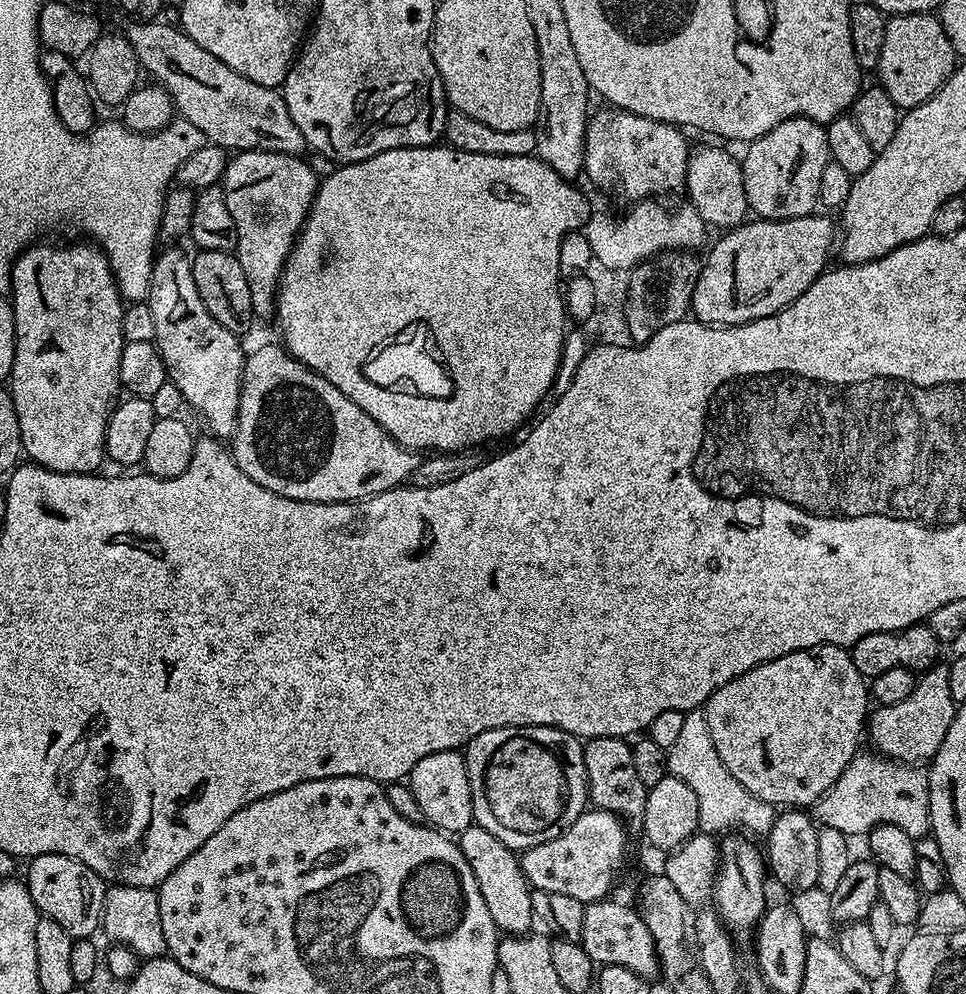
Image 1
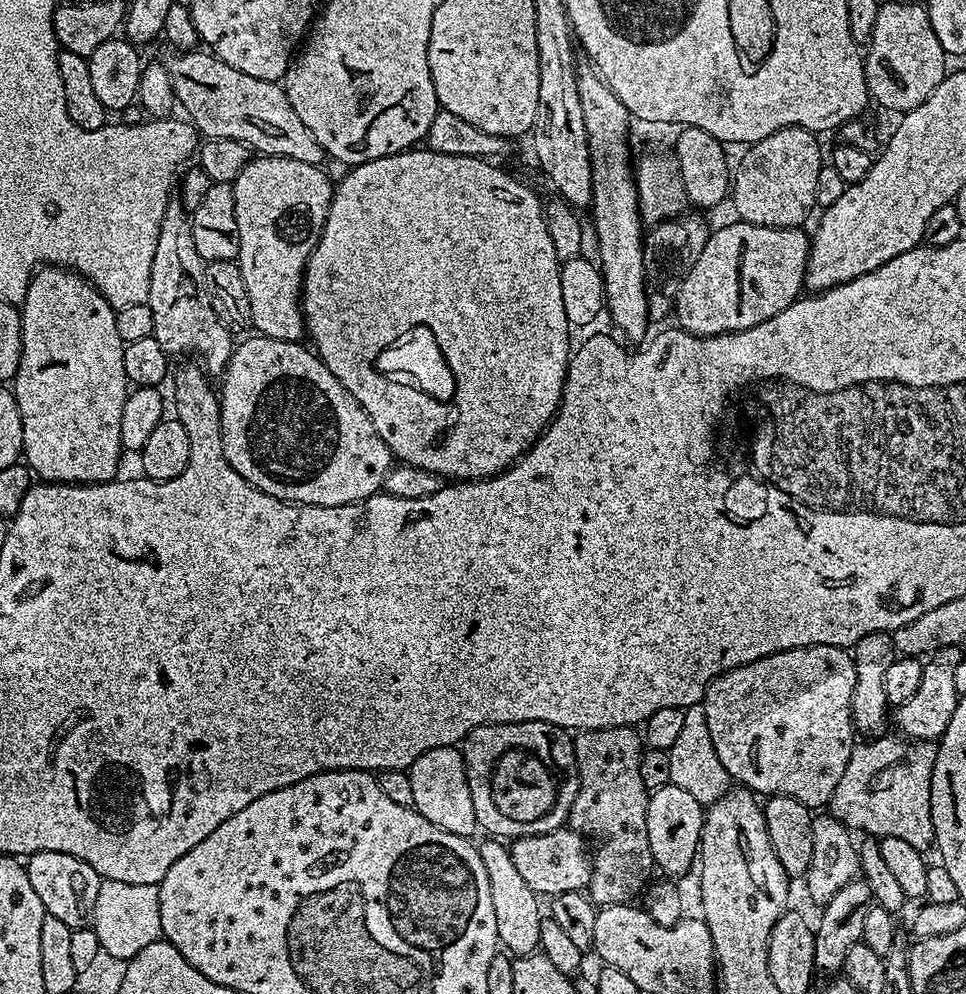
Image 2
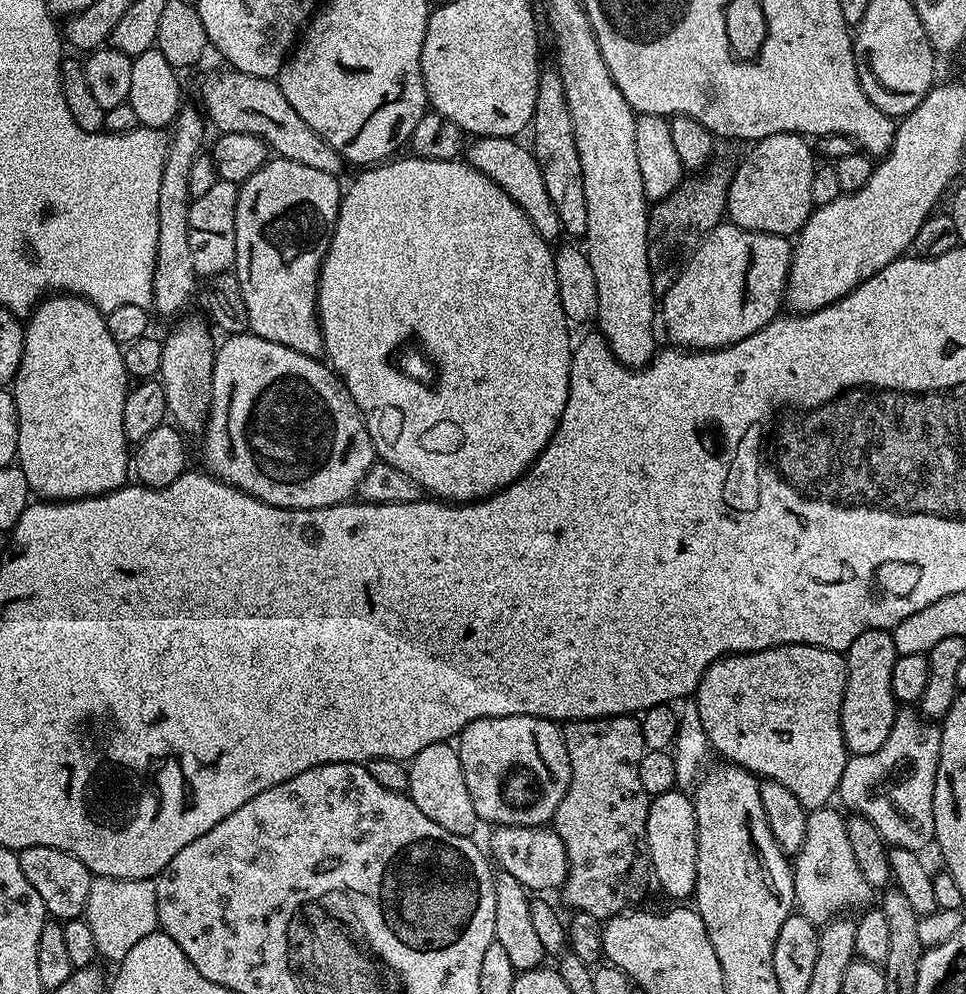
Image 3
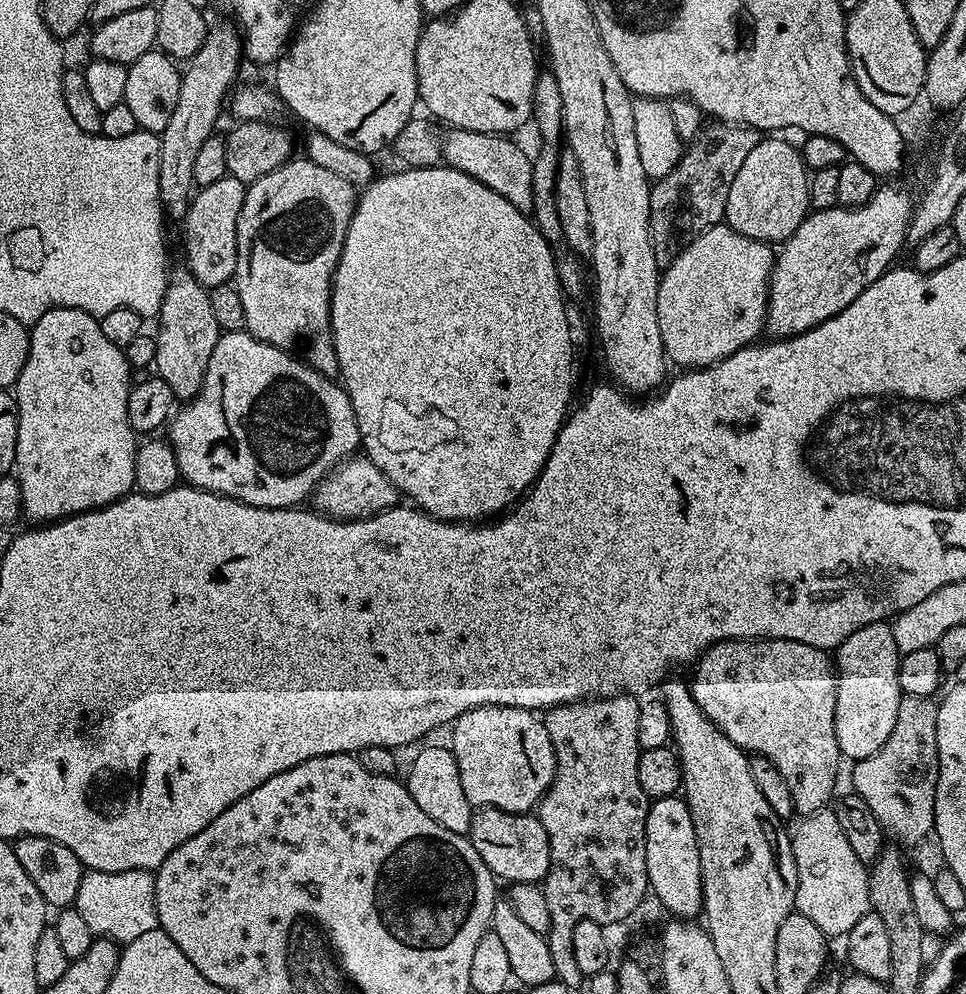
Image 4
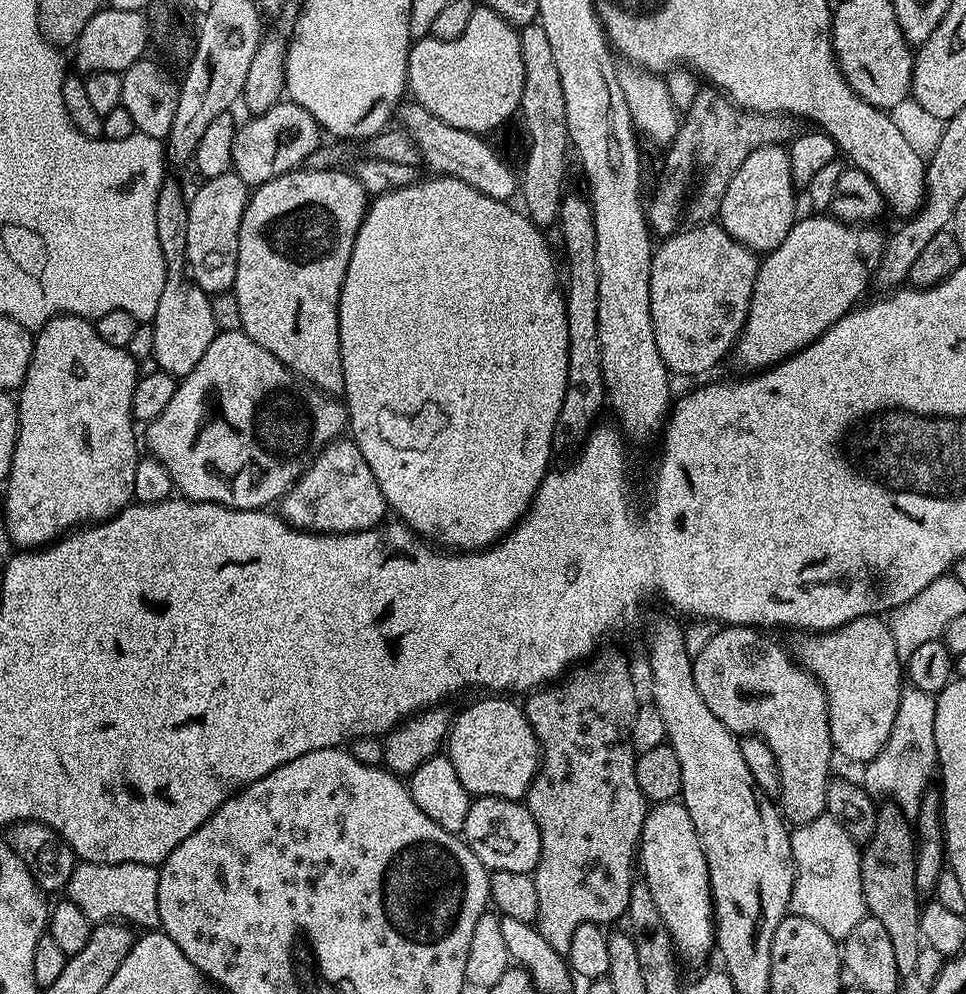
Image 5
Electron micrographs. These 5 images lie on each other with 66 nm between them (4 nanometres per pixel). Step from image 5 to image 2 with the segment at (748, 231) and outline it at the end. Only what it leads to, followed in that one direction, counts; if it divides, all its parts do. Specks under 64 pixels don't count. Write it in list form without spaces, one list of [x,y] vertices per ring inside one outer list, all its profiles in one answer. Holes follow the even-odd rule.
[[[783,128],[747,149],[748,152],[740,160],[740,169],[735,169],[734,179],[730,184],[730,204],[736,207],[741,221],[754,226],[770,226],[771,228],[798,228],[817,207],[815,188],[818,187],[818,174],[822,167],[820,161],[820,144],[817,133],[805,128]]]

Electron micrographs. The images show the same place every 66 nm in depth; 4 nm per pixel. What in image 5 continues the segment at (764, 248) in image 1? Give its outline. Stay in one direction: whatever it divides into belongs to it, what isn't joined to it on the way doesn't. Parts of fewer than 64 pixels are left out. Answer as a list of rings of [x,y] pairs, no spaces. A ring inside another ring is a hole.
[[[716,222],[686,228],[659,241],[652,253],[650,314],[654,322],[654,342],[658,342],[658,354],[662,354],[669,373],[700,376],[710,371],[727,352],[729,355],[733,351],[750,310],[757,267],[757,253],[730,238]]]

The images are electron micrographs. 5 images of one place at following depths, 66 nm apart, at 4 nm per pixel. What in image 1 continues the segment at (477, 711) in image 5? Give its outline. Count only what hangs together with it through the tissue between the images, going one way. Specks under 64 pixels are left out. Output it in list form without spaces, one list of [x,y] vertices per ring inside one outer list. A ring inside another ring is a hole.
[[[526,726],[525,728],[495,728],[486,730],[478,734],[463,749],[466,770],[470,778],[470,794],[472,795],[472,818],[479,827],[490,830],[498,842],[505,844],[507,848],[513,850],[523,850],[533,848],[547,840],[553,840],[563,834],[569,826],[578,819],[581,814],[589,807],[588,798],[588,779],[586,778],[586,762],[584,761],[584,744],[581,737],[572,735],[571,732],[561,728],[551,728],[550,726]]]

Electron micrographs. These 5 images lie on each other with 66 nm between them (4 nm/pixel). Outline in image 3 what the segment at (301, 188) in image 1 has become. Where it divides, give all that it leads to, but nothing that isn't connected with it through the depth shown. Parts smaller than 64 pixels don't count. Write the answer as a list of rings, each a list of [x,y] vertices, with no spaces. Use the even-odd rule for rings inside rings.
[[[272,158],[263,164],[250,178],[239,185],[238,206],[236,207],[236,263],[234,271],[238,278],[238,286],[242,286],[242,298],[246,298],[246,314],[251,335],[266,338],[270,342],[278,342],[290,350],[298,350],[298,354],[306,354],[317,358],[324,356],[324,335],[320,329],[320,318],[316,311],[316,288],[320,285],[320,267],[324,255],[334,234],[334,226],[340,213],[340,198],[342,195],[341,181],[330,174],[322,174],[322,170],[314,170],[310,166],[302,166],[302,162]]]

